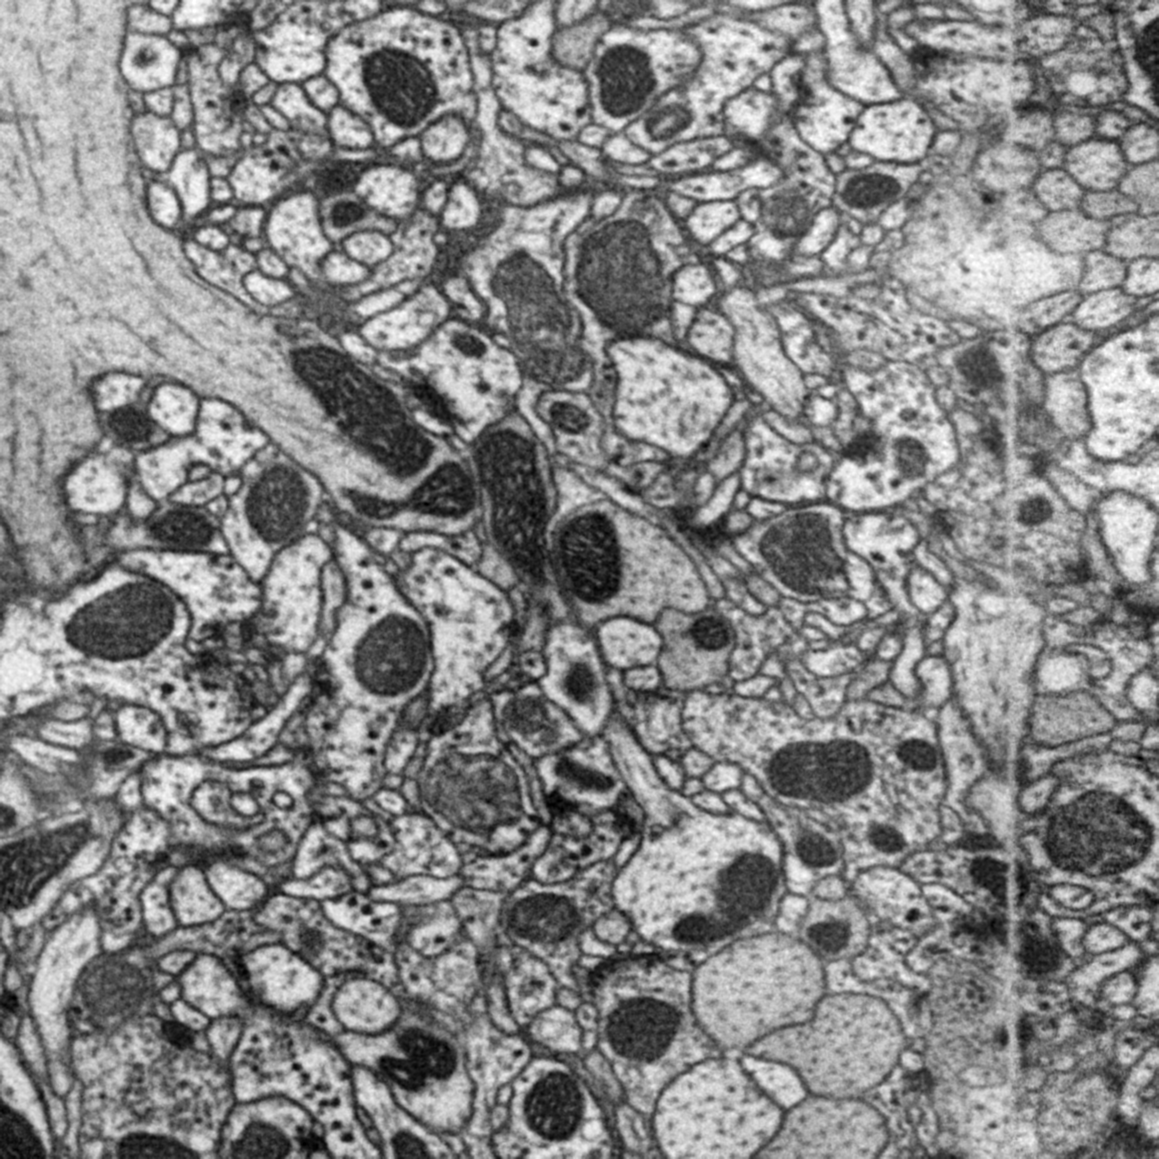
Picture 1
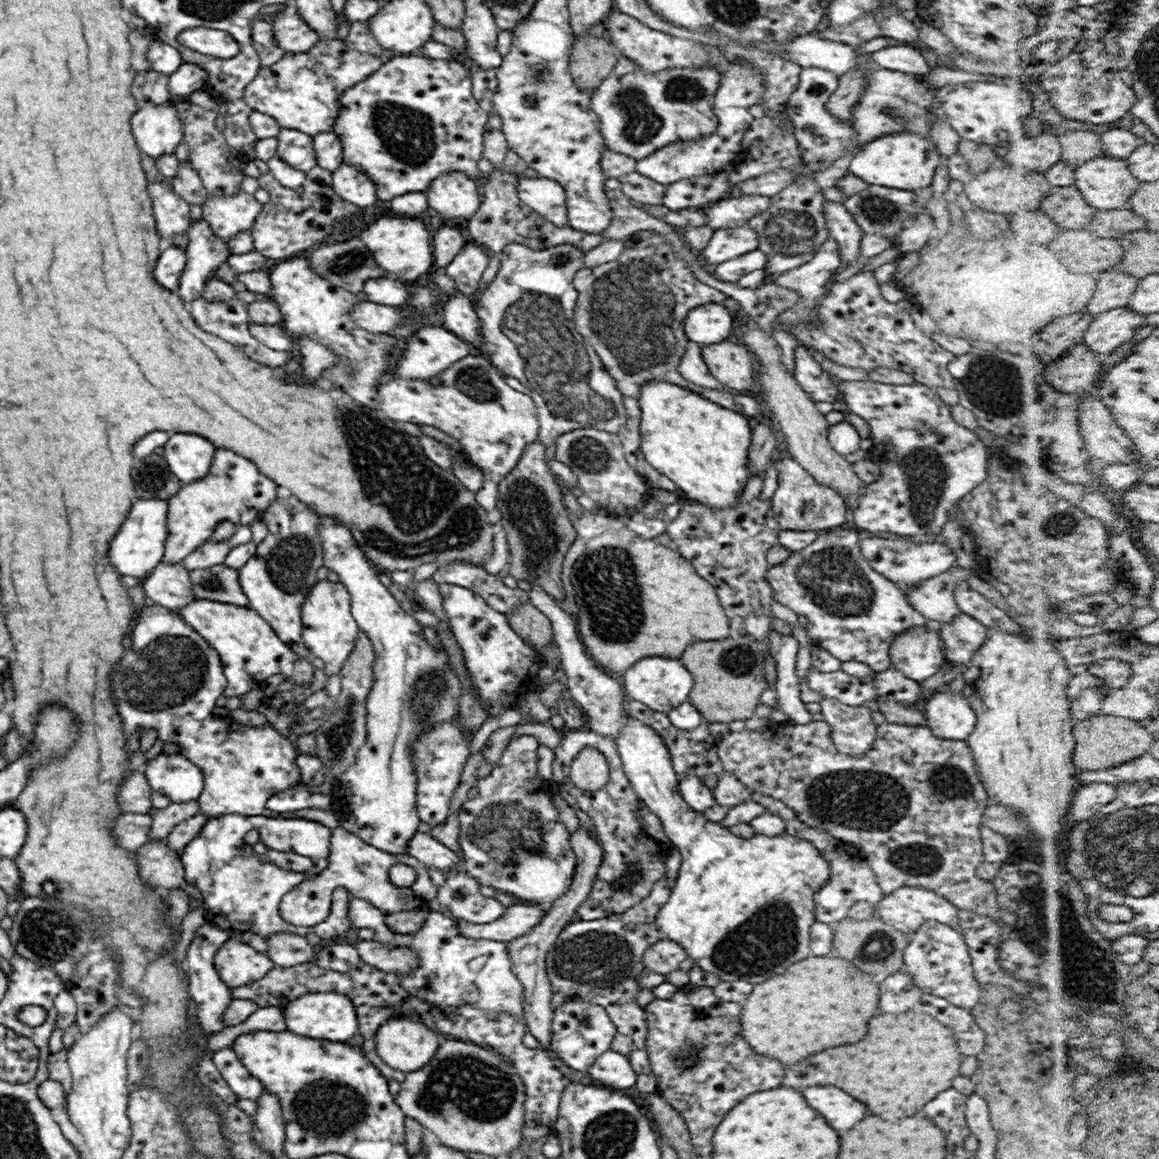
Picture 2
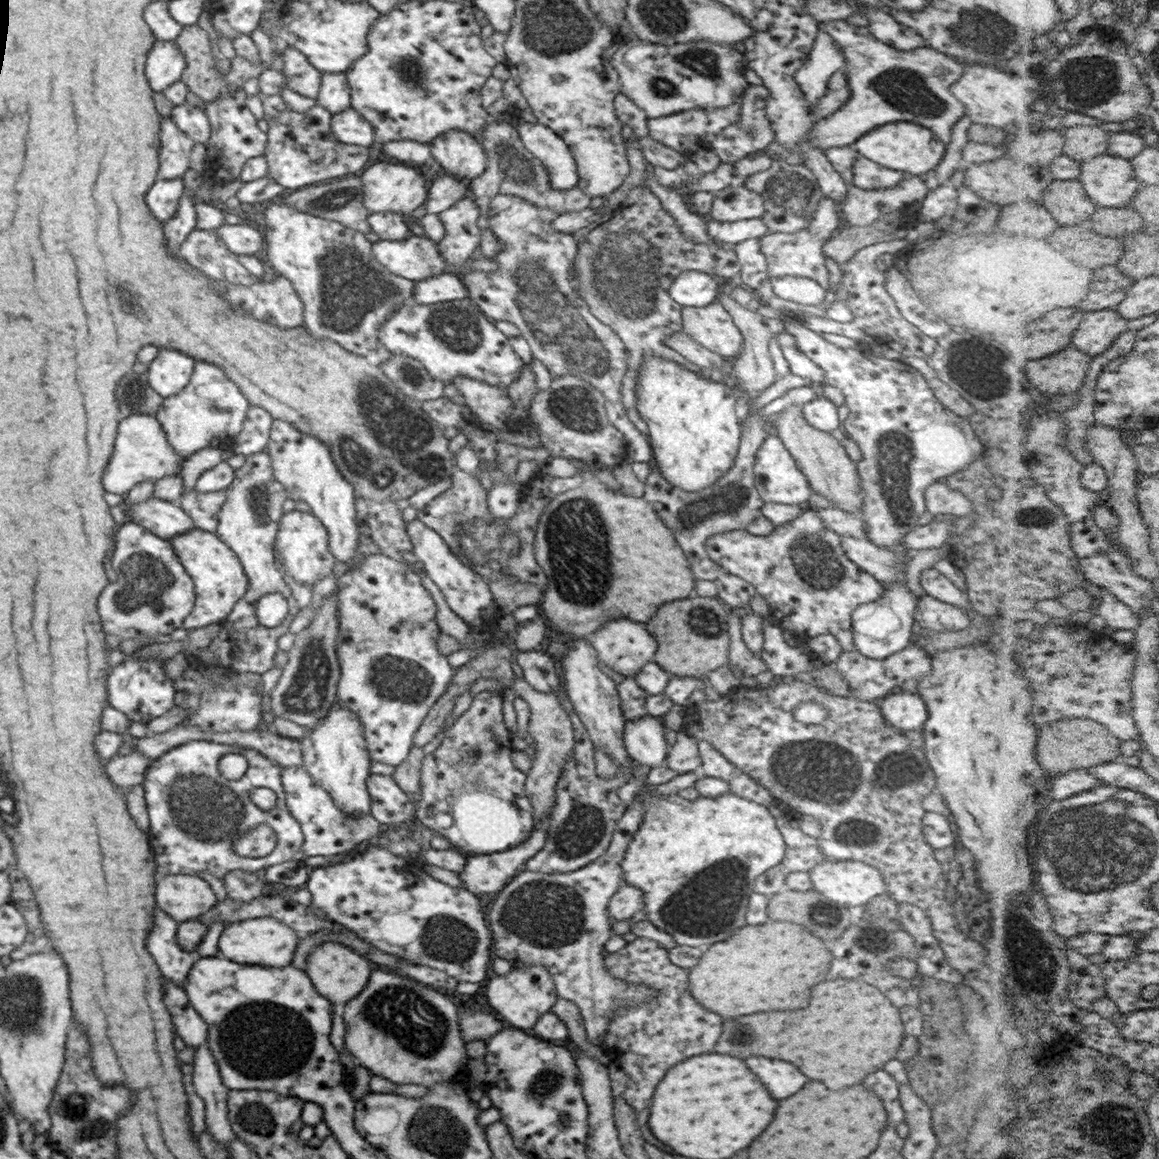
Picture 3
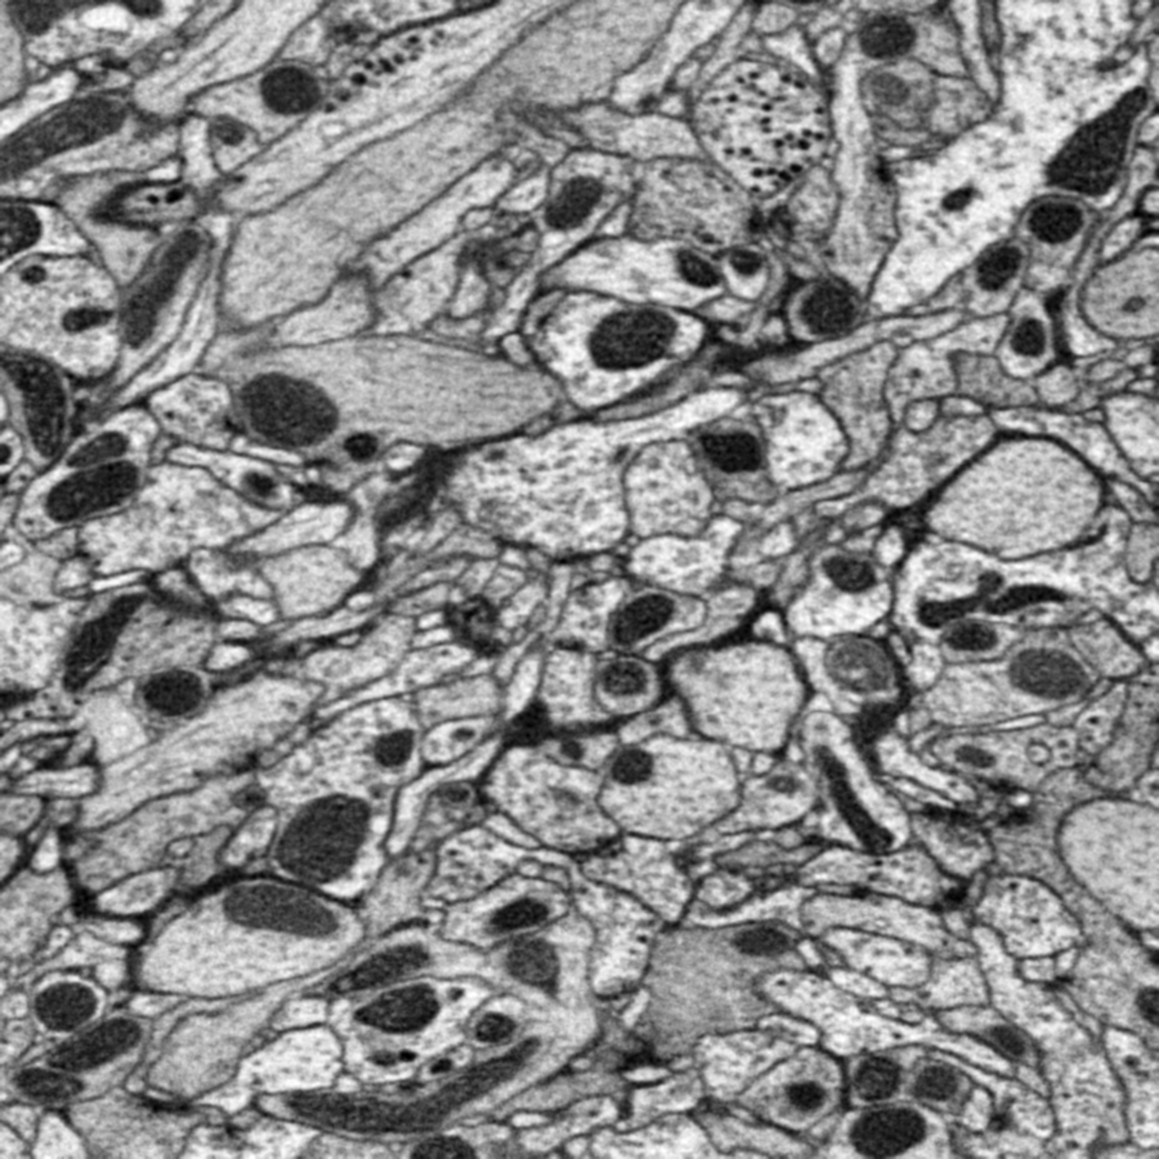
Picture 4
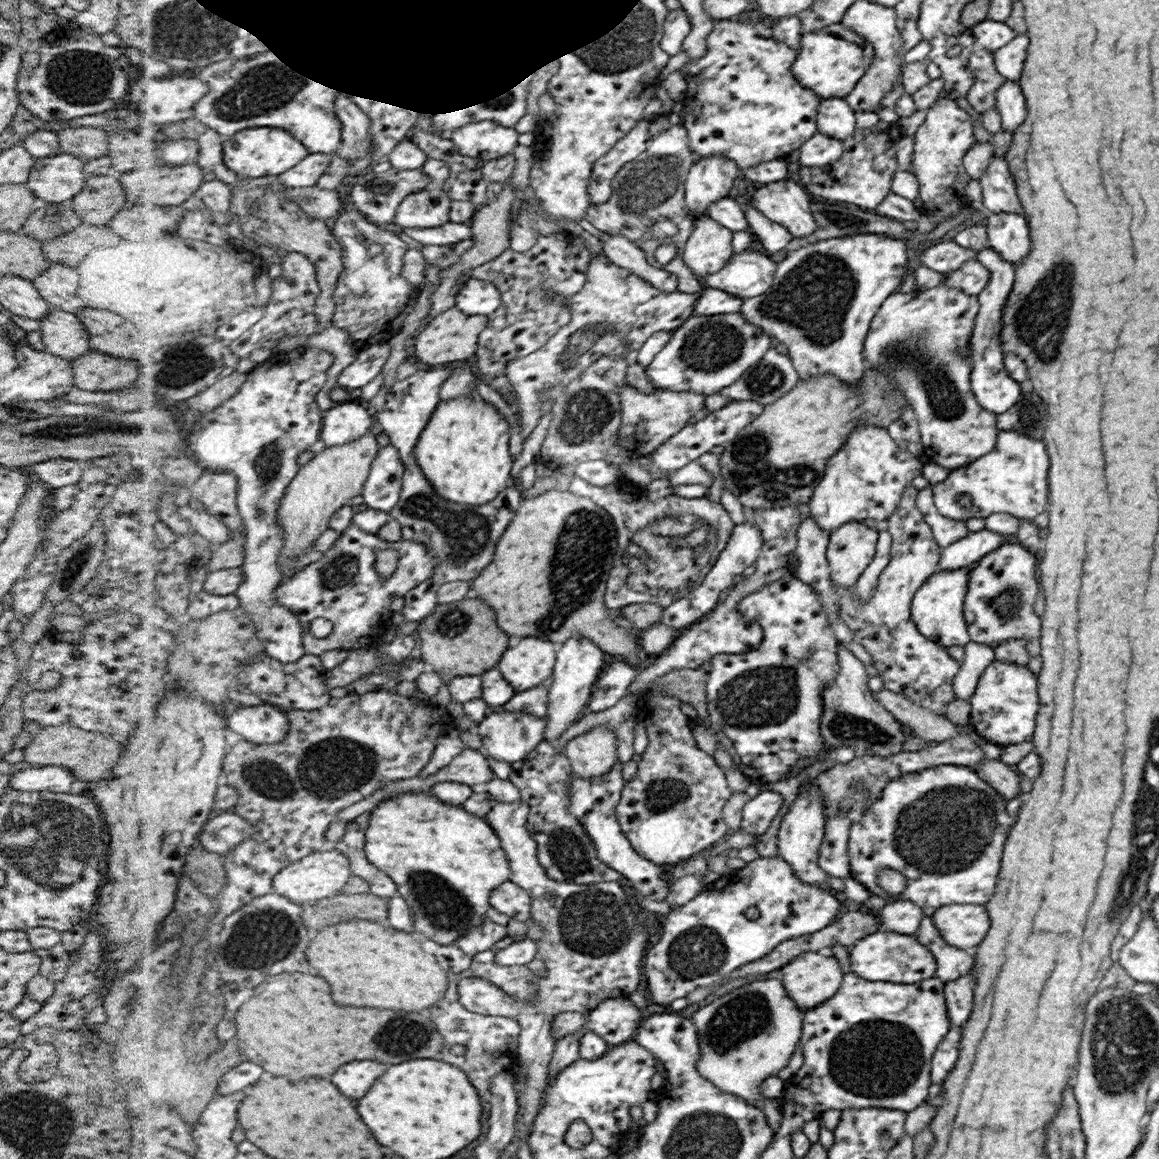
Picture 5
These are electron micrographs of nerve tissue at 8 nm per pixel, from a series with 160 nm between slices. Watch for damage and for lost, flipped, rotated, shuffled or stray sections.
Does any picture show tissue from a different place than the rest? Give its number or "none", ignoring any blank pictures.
4

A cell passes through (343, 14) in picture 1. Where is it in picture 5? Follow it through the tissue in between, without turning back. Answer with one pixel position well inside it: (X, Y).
(831, 61)

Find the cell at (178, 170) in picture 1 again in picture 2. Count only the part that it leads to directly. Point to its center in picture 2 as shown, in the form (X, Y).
(204, 251)

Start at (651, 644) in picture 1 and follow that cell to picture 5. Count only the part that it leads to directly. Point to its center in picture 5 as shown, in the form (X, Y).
(530, 662)

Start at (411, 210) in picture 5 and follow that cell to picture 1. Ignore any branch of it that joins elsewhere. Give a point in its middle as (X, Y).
(708, 220)

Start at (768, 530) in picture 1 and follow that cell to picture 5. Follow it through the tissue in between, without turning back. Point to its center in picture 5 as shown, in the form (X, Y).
(344, 587)

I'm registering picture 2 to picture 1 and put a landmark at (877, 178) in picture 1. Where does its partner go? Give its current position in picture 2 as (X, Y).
(886, 201)

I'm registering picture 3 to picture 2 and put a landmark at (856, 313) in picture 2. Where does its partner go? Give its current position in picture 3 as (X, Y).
(849, 287)

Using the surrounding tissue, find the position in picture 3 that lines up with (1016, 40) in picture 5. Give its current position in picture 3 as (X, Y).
(157, 17)

